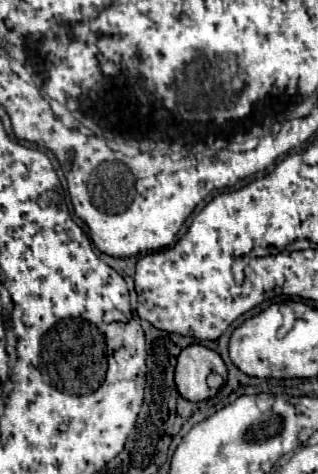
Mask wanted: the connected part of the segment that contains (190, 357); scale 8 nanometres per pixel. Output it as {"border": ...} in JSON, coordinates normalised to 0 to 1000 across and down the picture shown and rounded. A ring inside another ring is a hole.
{"border":[[[601,726],[575,734],[550,776],[550,810],[563,831],[601,848],[670,835],[664,819],[651,814],[651,793],[664,785],[682,785],[695,793],[714,789],[695,751],[676,738],[632,726]]]}

